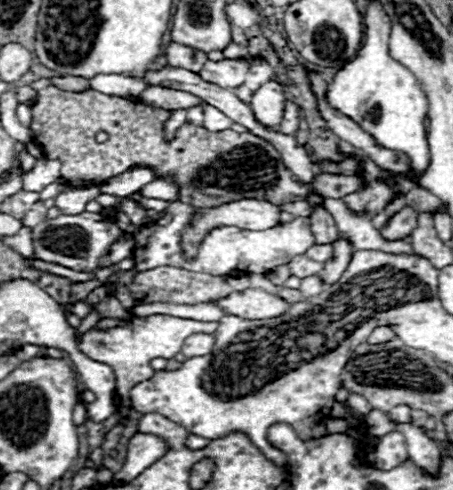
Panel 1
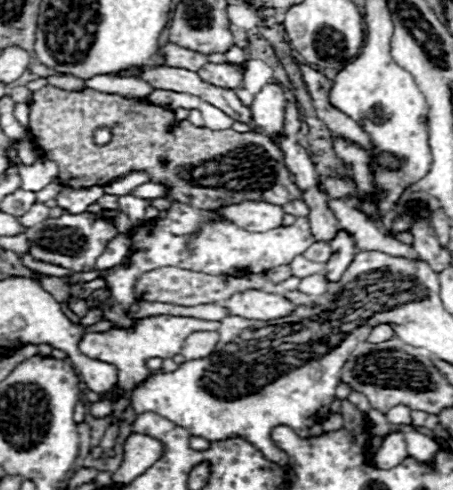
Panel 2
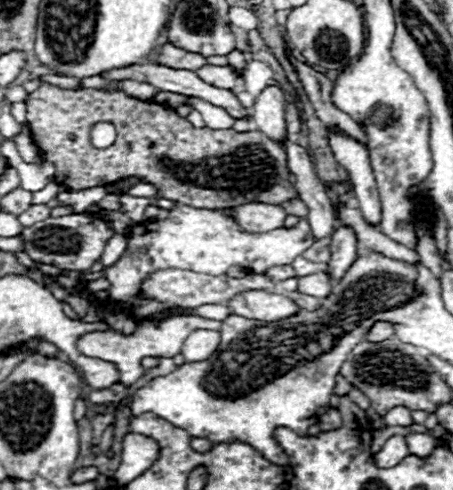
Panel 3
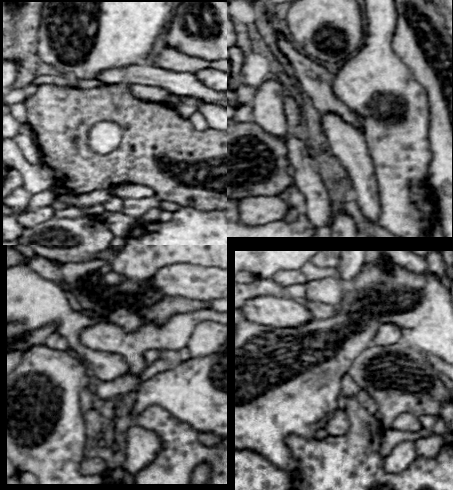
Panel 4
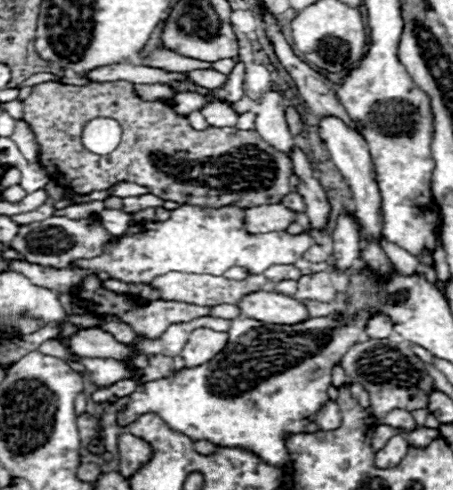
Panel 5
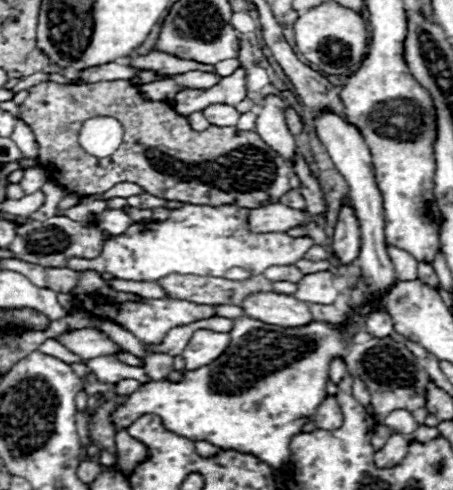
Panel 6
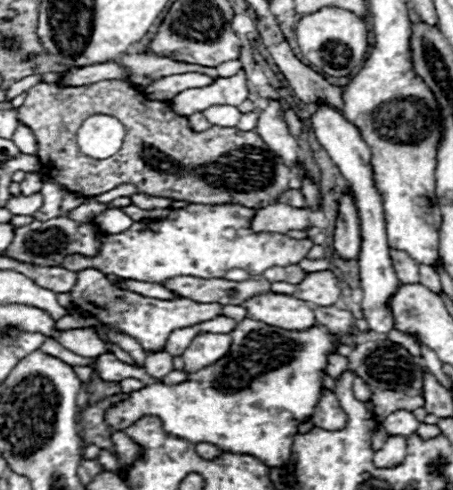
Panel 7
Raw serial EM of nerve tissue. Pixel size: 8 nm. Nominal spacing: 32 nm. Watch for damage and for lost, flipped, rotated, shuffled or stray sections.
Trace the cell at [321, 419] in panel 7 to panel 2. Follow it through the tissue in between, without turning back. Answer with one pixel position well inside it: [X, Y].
[333, 422]

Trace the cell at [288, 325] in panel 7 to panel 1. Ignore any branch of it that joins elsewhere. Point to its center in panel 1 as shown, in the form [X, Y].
[250, 305]

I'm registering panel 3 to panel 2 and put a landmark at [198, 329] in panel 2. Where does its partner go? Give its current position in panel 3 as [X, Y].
[198, 329]

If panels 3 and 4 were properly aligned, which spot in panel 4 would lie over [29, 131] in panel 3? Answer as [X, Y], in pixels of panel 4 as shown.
[31, 133]

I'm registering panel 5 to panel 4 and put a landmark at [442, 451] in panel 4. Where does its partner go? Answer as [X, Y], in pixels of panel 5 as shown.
[434, 446]

